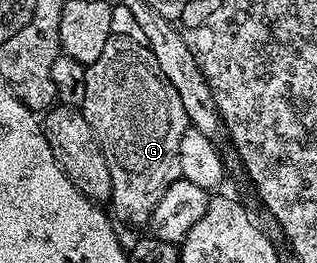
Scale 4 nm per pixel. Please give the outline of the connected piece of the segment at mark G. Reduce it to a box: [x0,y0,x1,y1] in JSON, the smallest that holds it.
[81,35,189,226]

